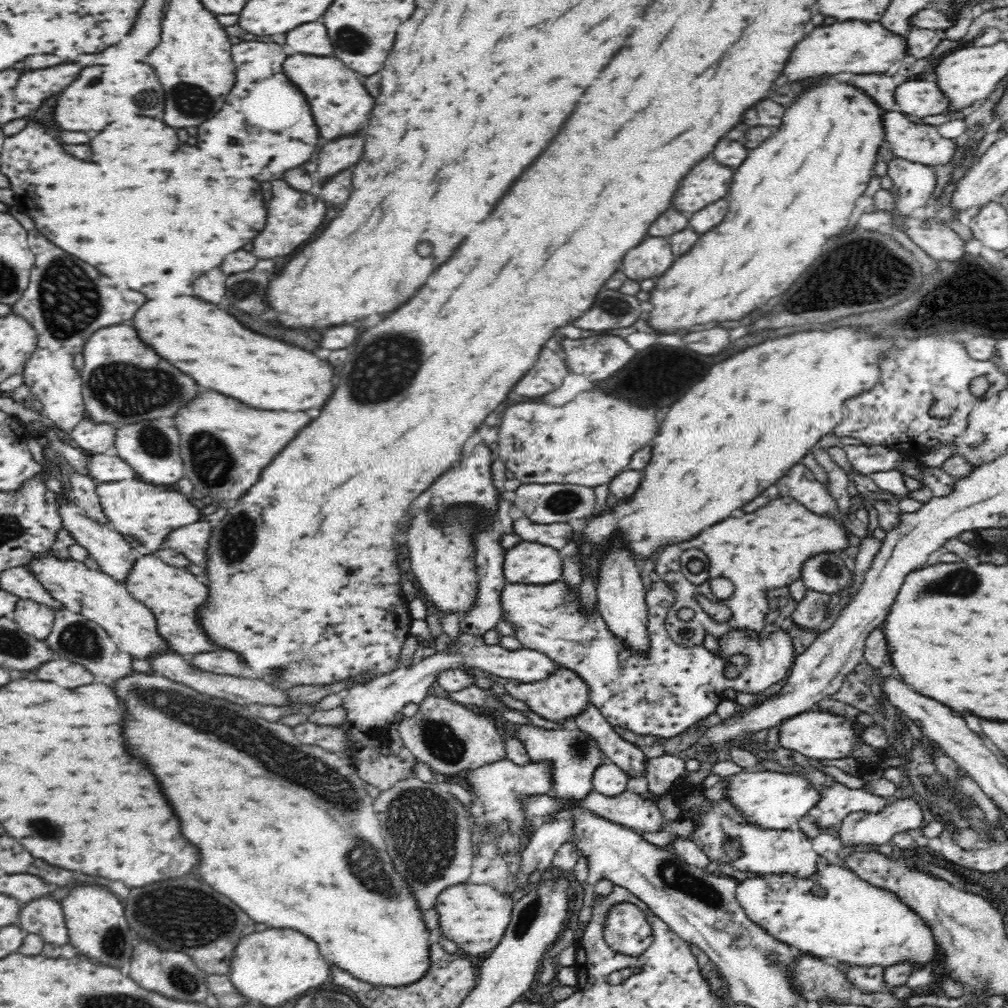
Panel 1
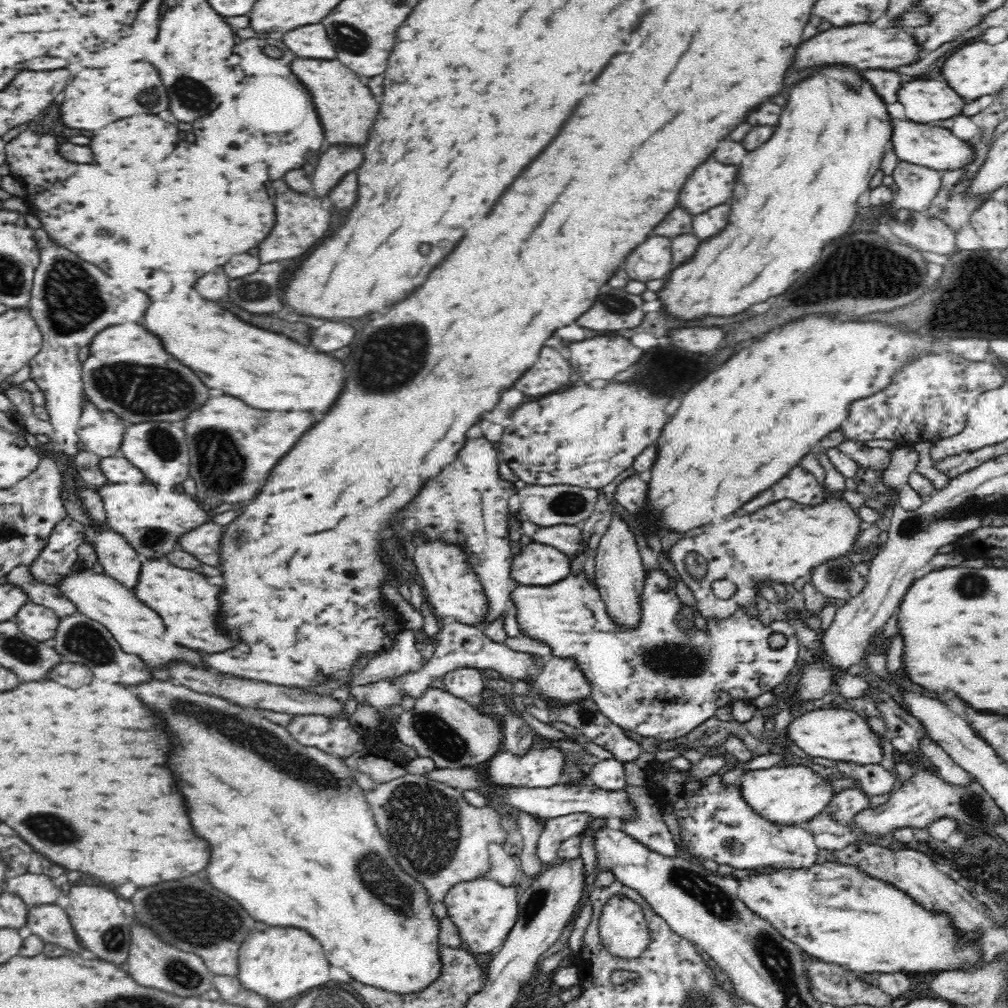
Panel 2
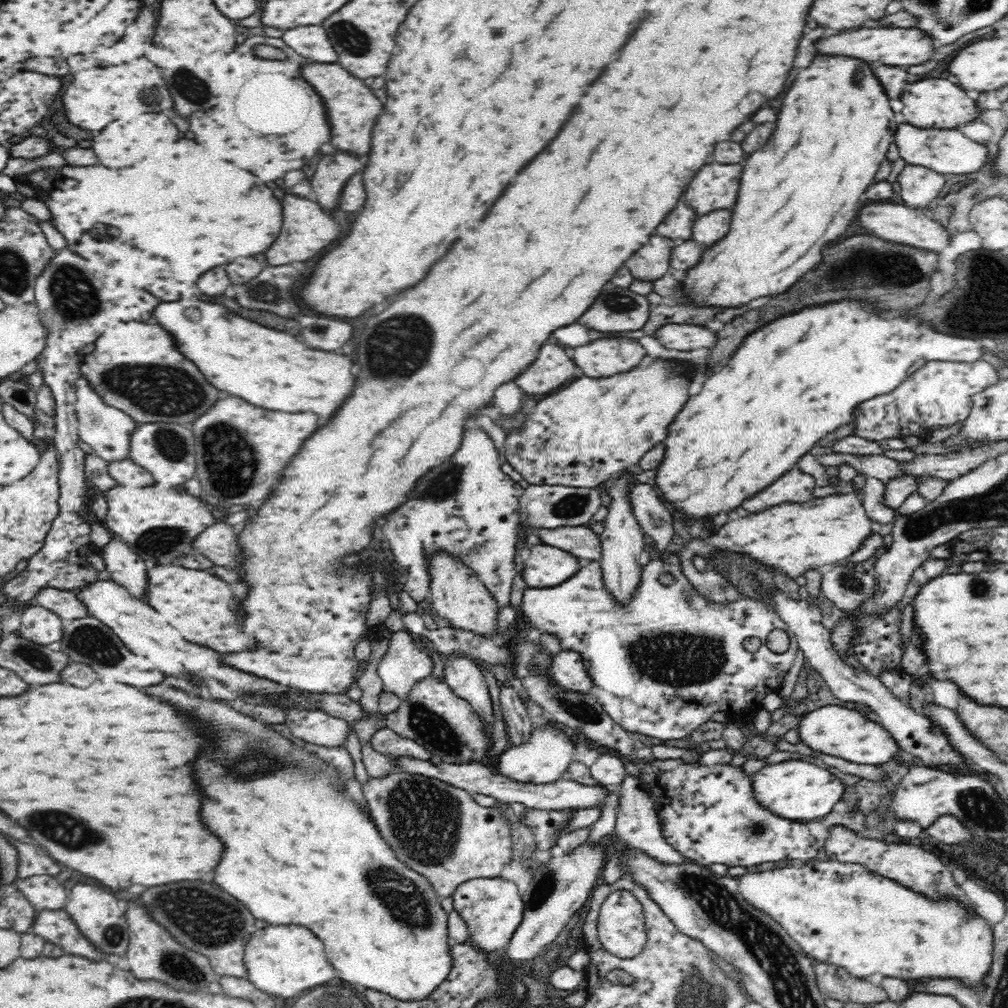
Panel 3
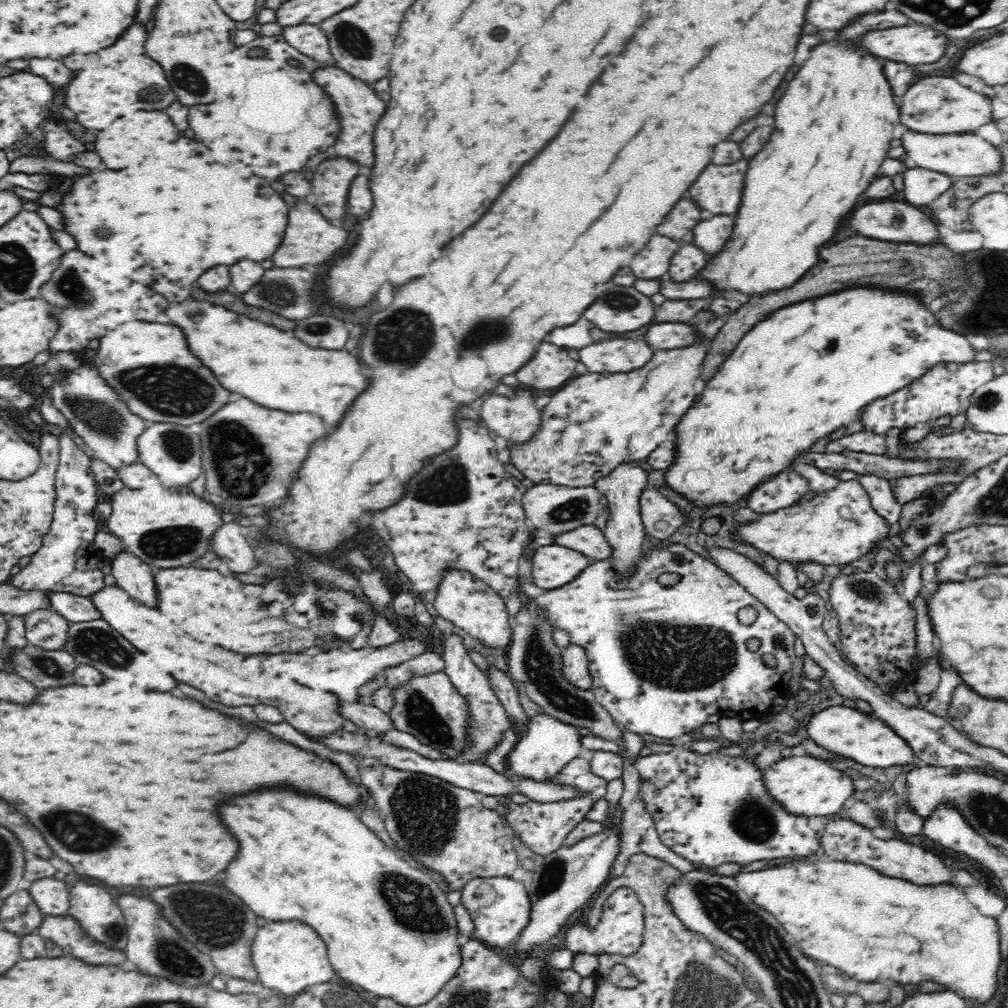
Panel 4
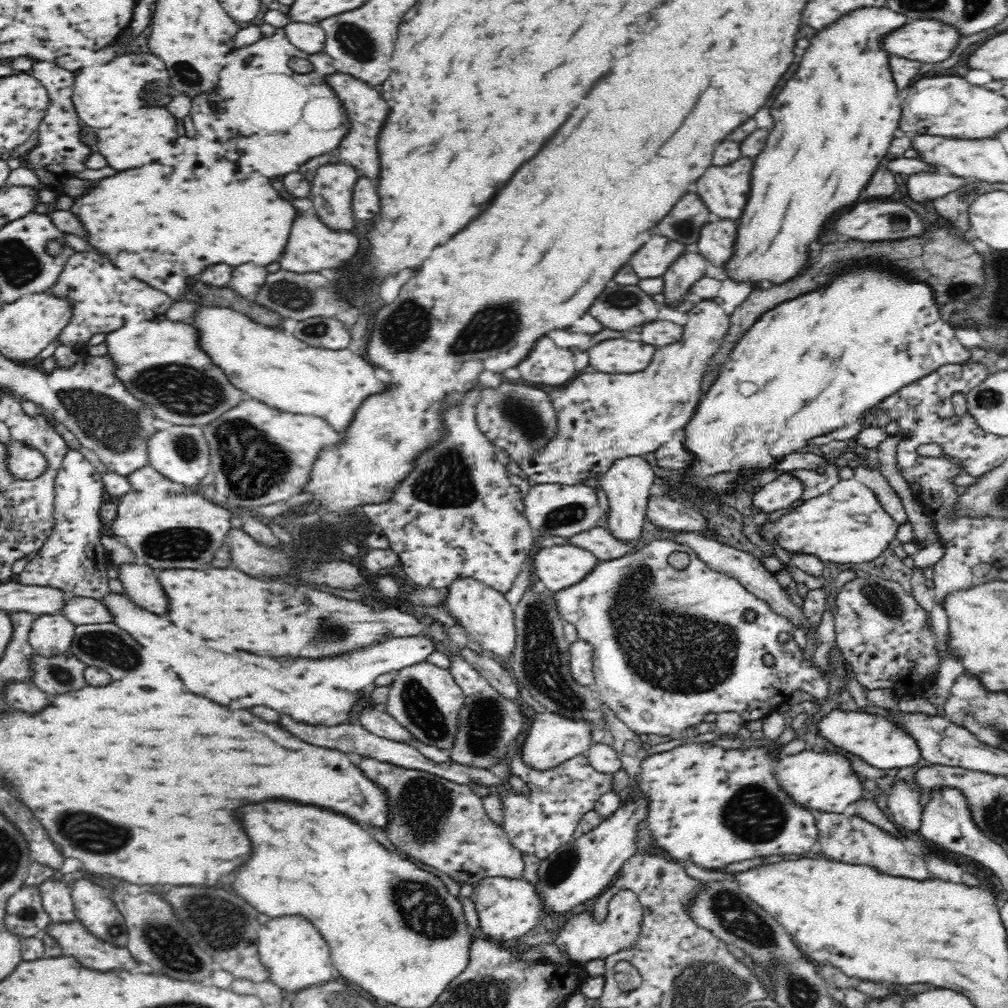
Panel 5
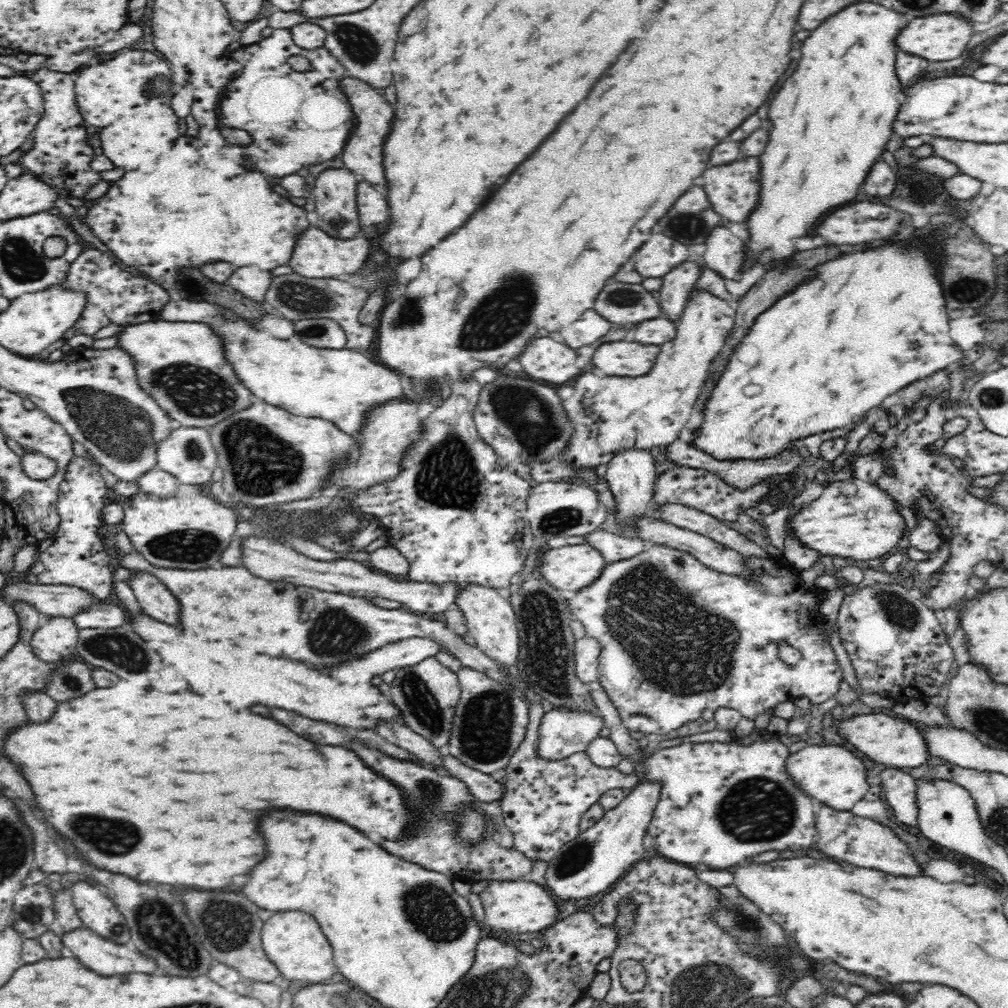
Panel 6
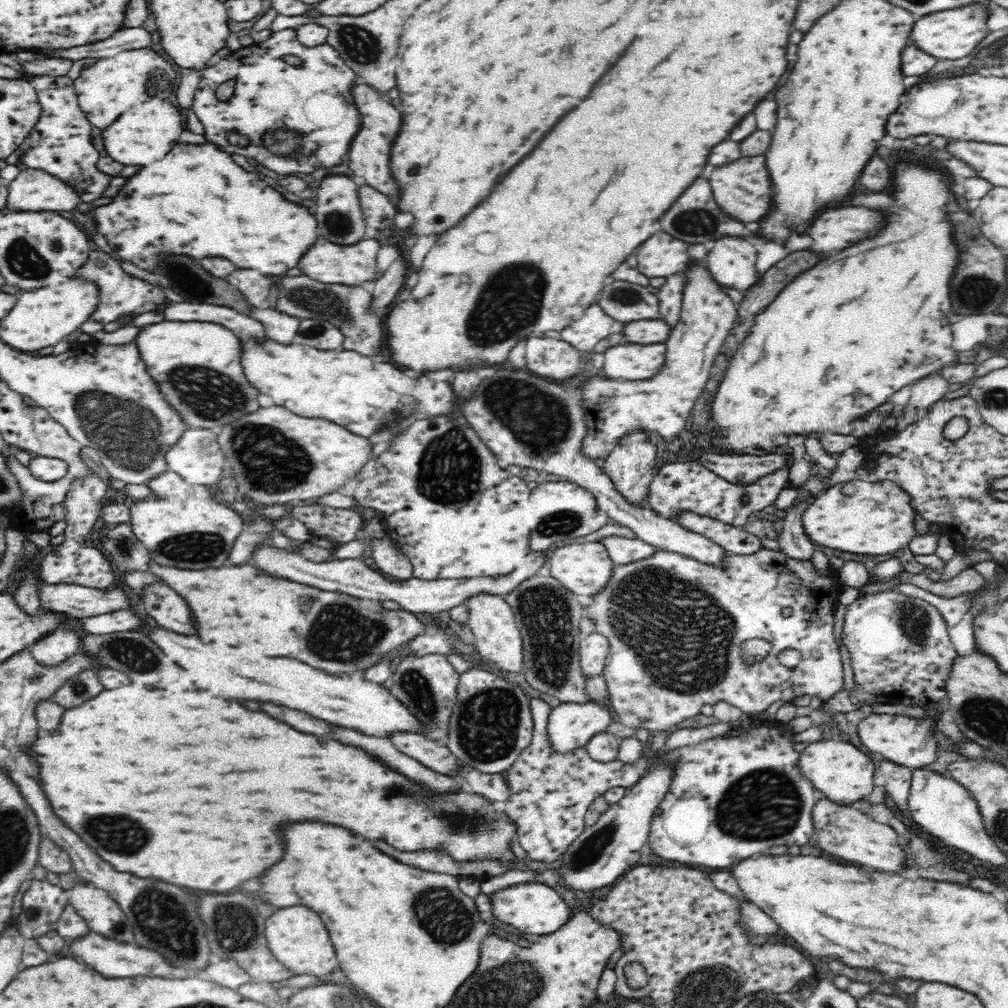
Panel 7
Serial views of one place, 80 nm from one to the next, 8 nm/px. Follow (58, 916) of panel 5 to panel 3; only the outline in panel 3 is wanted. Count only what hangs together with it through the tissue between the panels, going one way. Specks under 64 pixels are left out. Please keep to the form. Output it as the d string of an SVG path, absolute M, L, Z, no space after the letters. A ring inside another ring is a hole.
M36 875L18 878L15 889L20 889L37 911L64 910L69 897L62 877L58 876Z

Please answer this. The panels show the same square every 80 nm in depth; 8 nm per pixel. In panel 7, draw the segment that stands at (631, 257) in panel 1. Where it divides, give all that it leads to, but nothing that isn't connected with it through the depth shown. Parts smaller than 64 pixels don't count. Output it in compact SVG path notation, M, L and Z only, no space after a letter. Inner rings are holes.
M659 231L635 252L640 272L648 278L670 277L682 273L690 262L687 242Z

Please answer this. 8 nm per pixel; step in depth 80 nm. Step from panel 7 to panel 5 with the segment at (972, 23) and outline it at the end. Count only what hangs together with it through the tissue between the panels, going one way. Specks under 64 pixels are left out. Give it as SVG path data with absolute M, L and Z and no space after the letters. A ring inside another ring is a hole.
M939 18L911 19L886 38L884 48L892 54L923 63L944 62L964 37L960 27Z

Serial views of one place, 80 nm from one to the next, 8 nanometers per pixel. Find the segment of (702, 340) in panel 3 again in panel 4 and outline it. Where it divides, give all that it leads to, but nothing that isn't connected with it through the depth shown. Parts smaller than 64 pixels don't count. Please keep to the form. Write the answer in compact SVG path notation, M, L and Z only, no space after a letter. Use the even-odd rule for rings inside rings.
M662 322L650 324L646 332L646 342L660 350L689 345L697 337L688 323Z

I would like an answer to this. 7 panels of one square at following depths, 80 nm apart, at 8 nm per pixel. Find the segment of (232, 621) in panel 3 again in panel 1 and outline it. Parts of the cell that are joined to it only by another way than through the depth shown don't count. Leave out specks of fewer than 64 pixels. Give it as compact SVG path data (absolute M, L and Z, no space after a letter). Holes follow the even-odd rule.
M155 554L141 555L124 584L136 600L152 609L158 621L160 635L168 640L168 645L174 649L174 652L190 657L204 652L214 652L220 648L200 626L198 612L202 606L208 604L210 588L208 584L200 582L192 572L170 566Z

